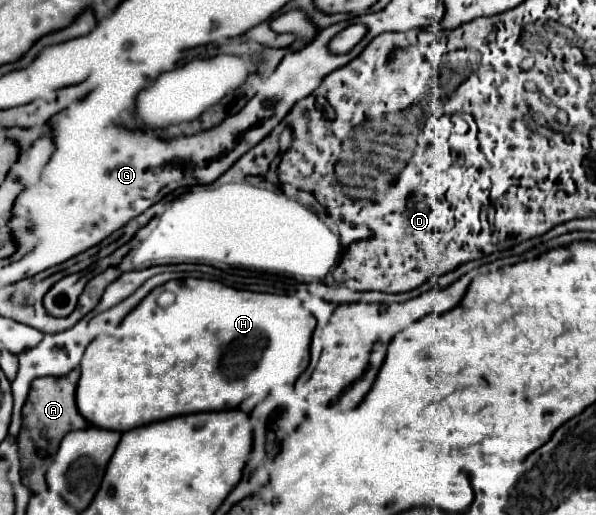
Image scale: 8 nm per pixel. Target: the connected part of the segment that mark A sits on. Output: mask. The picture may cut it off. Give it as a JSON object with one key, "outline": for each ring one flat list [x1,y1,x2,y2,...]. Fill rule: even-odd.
{"outline":[[79,369,69,375,57,377,39,377,33,381,29,399,23,407,23,423,17,437,19,457,21,457,21,479,31,489,33,495,39,493,41,485,45,485,45,471,51,465,61,439,71,433,89,427,87,421,79,415,75,405,75,387,79,381]]}

